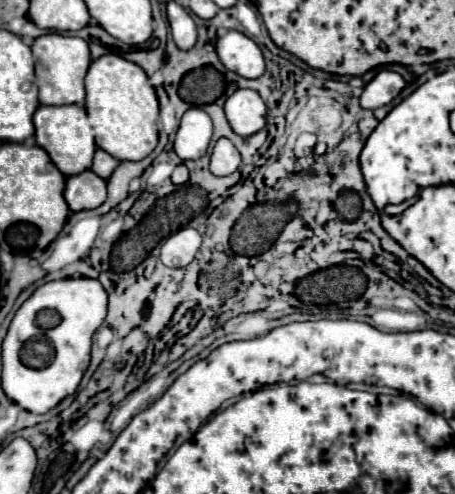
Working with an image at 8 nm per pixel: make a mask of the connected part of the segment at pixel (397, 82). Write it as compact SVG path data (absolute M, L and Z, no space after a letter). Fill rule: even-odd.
M379 71L371 83L363 89L361 107L363 109L377 109L389 105L405 87L405 81L399 73L393 71Z

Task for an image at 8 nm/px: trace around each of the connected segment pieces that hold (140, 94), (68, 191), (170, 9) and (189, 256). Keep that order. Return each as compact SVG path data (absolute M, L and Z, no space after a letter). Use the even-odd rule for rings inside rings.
M107 53L91 61L85 77L85 89L87 101L83 109L87 109L87 117L99 149L107 151L119 161L141 161L155 149L159 137L159 101L145 71L137 63L127 61L115 53Z
M87 169L67 179L63 195L71 211L97 209L107 199L107 183Z
M175 1L167 3L167 19L171 27L173 41L177 43L179 49L191 49L197 41L197 25L191 19L191 15L179 7Z
M185 227L163 241L161 261L163 261L163 265L167 265L171 269L183 269L195 259L195 253L199 251L199 247L201 247L199 231Z

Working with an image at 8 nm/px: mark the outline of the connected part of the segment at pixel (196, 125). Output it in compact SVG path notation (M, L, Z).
M191 107L185 111L181 119L181 125L175 137L175 153L183 161L199 159L207 151L211 135L213 135L213 125L209 115L199 107Z

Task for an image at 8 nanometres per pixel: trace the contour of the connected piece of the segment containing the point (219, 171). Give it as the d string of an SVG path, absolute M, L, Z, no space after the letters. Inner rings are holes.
M219 139L211 153L211 173L213 175L231 175L241 163L241 155L229 139Z

